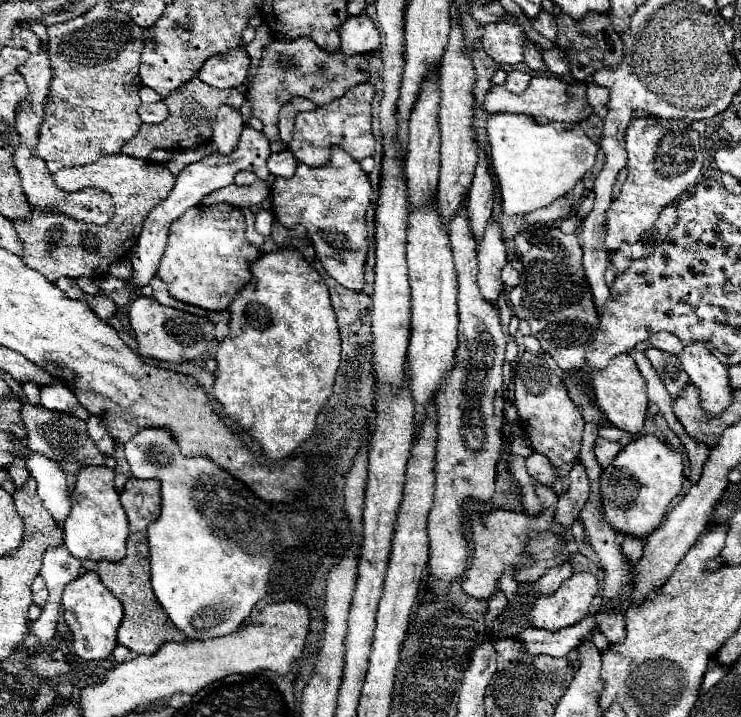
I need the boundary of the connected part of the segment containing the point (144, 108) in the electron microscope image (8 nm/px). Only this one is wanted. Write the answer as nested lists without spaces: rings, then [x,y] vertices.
[[[158,101],[158,103],[152,103],[152,105],[140,105],[138,115],[140,115],[142,123],[158,125],[168,117],[168,109],[166,109],[166,105],[162,101]]]

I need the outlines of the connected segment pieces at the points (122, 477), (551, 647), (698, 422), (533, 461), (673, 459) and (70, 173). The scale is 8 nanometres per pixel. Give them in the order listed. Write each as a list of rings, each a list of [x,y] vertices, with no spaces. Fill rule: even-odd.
[[[116,445],[116,453],[114,453],[114,459],[116,459],[116,491],[122,491],[122,487],[124,487],[124,483],[126,483],[126,479],[128,479],[128,475],[130,475],[130,471],[128,471],[128,461],[126,461],[126,457],[124,457],[124,447],[122,445]]]
[[[596,609],[596,611],[588,613],[582,621],[574,623],[572,627],[564,627],[554,633],[544,631],[544,629],[536,629],[536,627],[528,627],[520,635],[516,635],[516,639],[520,639],[526,647],[526,651],[532,655],[546,653],[552,657],[564,657],[572,649],[576,649],[584,639],[588,639],[594,631],[598,631],[596,615],[600,611],[604,611],[604,609]]]
[[[688,385],[684,393],[674,399],[674,413],[692,439],[716,447],[722,435],[722,413],[716,417],[708,415],[700,405],[700,391],[696,391],[694,385]]]
[[[532,453],[526,459],[526,469],[528,469],[530,477],[534,477],[538,483],[550,485],[556,481],[556,467],[552,467],[552,463],[548,463],[548,457],[544,457],[540,453]]]
[[[654,435],[638,437],[628,443],[614,459],[614,463],[602,471],[600,489],[604,493],[604,517],[610,521],[620,535],[636,535],[646,539],[666,517],[668,505],[680,493],[684,481],[682,457],[674,453],[666,443]]]
[[[112,155],[98,159],[96,163],[84,167],[66,167],[54,173],[56,185],[66,191],[76,191],[82,187],[98,187],[102,191],[112,191],[114,197],[114,217],[102,225],[86,225],[74,221],[62,213],[40,213],[32,211],[30,221],[14,221],[14,227],[24,241],[24,257],[22,261],[30,267],[40,271],[48,281],[56,283],[60,277],[94,277],[104,279],[108,275],[110,263],[120,257],[126,257],[134,247],[142,225],[152,207],[156,207],[168,191],[174,187],[174,175],[160,163],[142,161],[130,155]]]

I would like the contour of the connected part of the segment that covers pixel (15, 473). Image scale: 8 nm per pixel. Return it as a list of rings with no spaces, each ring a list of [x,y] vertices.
[[[14,457],[14,461],[6,467],[8,469],[8,473],[12,475],[12,481],[14,481],[14,485],[20,489],[22,485],[24,485],[24,481],[30,477],[30,473],[28,473],[28,469],[24,467],[24,459],[20,459],[20,457]]]

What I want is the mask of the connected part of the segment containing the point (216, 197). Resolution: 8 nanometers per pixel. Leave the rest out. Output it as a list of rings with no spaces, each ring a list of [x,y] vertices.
[[[256,181],[246,187],[228,185],[224,189],[218,189],[204,197],[204,205],[216,205],[216,203],[230,203],[234,207],[256,207],[270,195],[270,185],[266,181]]]

